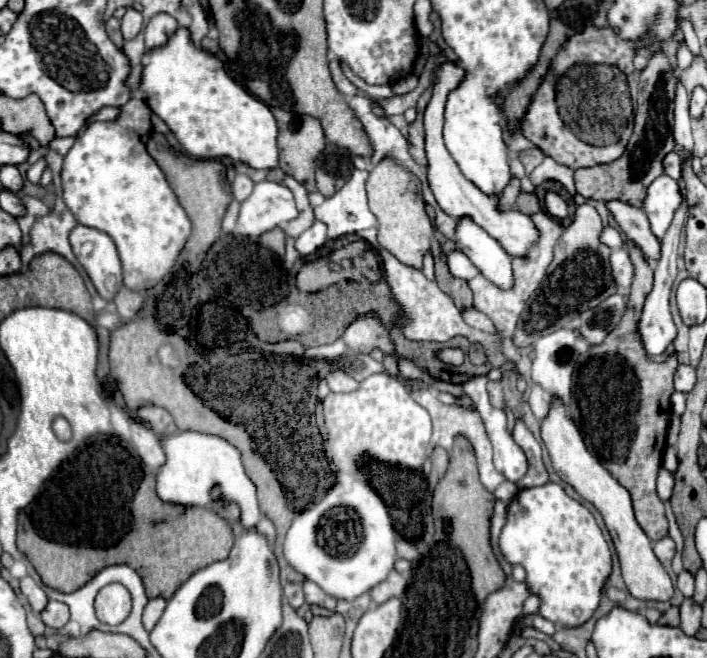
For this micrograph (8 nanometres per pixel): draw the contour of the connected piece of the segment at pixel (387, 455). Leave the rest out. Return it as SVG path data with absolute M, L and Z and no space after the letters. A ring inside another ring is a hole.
M384 373L360 381L356 391L330 393L322 401L322 407L330 469L337 470L339 481L318 503L296 515L284 539L284 557L298 573L320 585L334 599L354 601L386 579L390 571L404 573L410 567L410 573L402 575L407 588L415 565L428 555L432 546L430 542L434 540L435 532L432 518L426 516L424 536L421 541L412 542L411 546L392 527L389 509L370 487L362 465L366 459L376 459L380 463L420 470L432 435L430 415L410 397L400 379ZM320 511L324 511L324 515L320 515Z

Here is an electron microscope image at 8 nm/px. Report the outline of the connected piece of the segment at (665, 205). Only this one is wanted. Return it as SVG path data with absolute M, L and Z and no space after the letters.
M666 173L660 175L648 187L648 195L646 195L642 209L644 209L644 213L652 225L654 235L658 235L658 239L662 239L666 229L670 227L674 211L682 205L682 201L684 201L684 197L680 193L678 181L674 181Z

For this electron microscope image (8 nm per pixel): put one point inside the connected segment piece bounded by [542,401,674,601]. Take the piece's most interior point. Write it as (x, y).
(644, 576)

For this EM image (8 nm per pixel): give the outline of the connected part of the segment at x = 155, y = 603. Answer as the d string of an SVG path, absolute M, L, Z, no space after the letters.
M156 597L156 599L148 601L148 605L144 607L144 617L142 617L146 631L150 631L158 623L164 607L166 607L166 599L162 599L162 597Z

